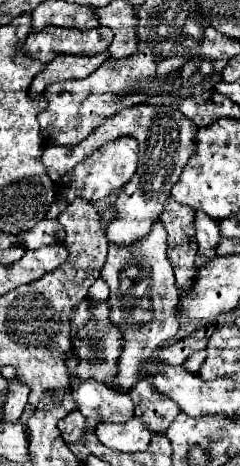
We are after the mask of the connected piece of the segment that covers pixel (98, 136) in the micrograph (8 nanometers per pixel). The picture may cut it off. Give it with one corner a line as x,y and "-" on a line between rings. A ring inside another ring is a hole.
129,106
101,122
85,142
77,146
47,146
43,152
43,164
53,182
59,176
67,174
69,168
77,166
83,158
87,158
93,150
97,150
103,142
111,142
119,136
133,136
139,142
139,166
135,176
123,186
115,200
117,216
107,224
107,240
115,246
129,246
149,234
155,222
159,222
161,210
171,196
173,184
179,180
183,166
193,154
197,126
185,118
179,110
171,106

